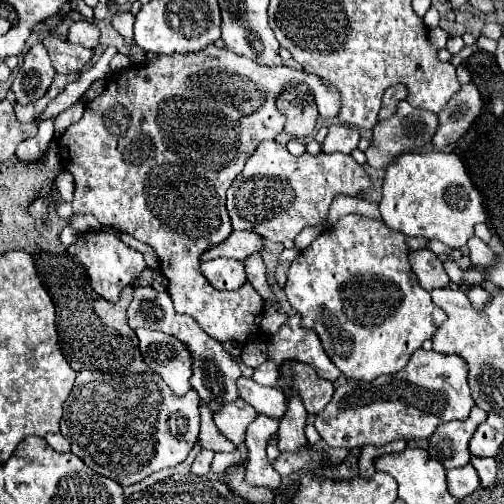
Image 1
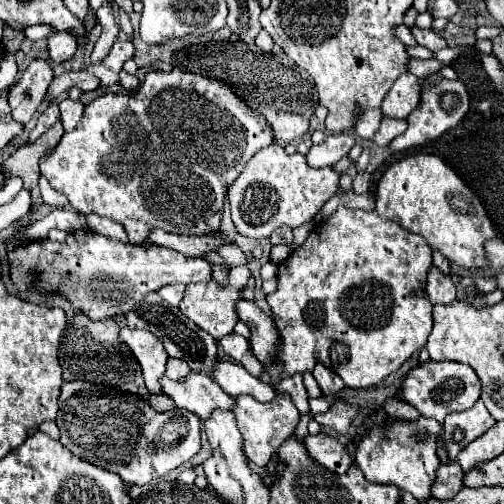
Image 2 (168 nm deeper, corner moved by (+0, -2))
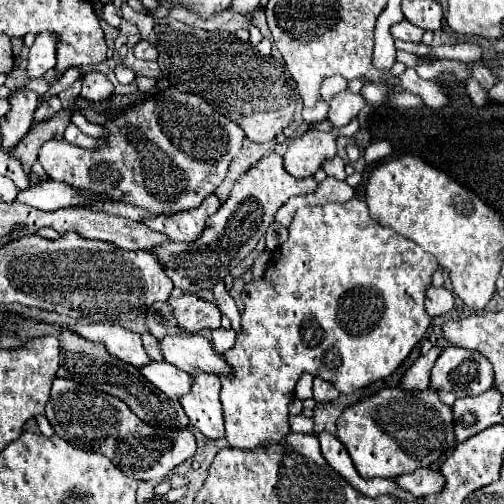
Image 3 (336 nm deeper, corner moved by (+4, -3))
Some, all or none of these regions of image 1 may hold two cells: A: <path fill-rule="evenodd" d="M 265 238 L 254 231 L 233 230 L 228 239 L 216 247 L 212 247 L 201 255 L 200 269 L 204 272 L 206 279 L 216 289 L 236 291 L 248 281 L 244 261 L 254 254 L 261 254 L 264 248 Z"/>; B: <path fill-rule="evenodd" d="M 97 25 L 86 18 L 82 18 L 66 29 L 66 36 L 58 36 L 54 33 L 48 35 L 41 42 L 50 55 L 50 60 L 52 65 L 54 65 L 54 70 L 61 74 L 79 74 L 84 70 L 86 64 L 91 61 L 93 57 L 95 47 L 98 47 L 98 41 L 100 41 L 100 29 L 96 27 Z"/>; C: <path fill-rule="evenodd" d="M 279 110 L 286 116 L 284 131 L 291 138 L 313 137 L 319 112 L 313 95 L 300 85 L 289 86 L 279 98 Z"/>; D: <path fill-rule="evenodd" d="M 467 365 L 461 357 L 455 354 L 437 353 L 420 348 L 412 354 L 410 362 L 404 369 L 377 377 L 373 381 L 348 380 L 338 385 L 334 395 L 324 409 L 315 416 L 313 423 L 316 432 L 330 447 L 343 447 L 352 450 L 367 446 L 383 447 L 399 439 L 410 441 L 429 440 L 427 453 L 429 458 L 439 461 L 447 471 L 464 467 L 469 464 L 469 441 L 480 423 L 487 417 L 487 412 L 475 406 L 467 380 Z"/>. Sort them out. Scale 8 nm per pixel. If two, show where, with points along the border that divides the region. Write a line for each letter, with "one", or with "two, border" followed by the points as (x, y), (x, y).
A: two, border (202, 261), (217, 257), (236, 258), (243, 261)
B: two, border (65, 36), (70, 42), (92, 49)
C: one
D: two, border (474, 405), (465, 418), (441, 424), (429, 439)

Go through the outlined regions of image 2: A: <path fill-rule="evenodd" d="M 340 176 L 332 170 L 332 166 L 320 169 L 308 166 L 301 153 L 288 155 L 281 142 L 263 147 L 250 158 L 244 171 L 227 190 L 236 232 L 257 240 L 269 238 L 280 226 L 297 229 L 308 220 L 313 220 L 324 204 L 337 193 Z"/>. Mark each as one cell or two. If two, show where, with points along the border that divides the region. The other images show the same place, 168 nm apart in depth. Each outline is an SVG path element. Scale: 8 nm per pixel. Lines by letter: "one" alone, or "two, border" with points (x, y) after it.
A: one

